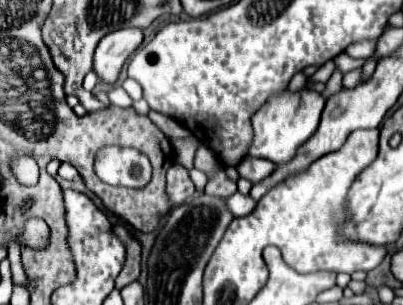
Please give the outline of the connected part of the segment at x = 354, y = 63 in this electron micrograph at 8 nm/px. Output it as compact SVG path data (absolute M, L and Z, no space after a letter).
M341 53L337 59L333 59L333 63L335 63L337 69L341 69L343 73L347 73L347 71L351 71L351 69L355 69L355 67L361 67L365 61L363 61L363 59L353 59L353 57L349 57L347 53Z

